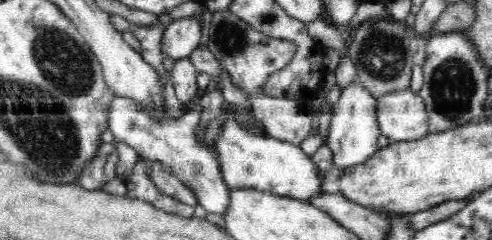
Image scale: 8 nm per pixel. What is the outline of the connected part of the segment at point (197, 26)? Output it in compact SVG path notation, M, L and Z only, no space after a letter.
M186 17L166 26L161 42L163 57L173 61L190 57L200 45L202 21L199 17Z

